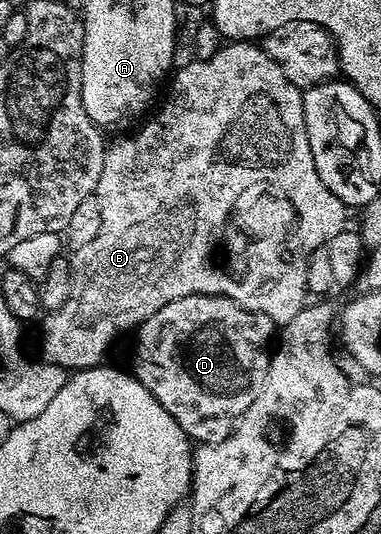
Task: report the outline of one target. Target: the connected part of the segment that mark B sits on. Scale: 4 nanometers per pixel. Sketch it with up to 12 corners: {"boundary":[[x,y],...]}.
{"boundary":[[260,44],[108,142],[40,356],[195,293],[275,323],[347,206]]}

